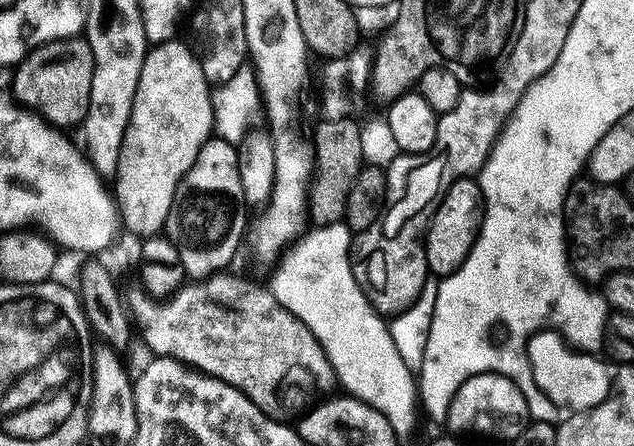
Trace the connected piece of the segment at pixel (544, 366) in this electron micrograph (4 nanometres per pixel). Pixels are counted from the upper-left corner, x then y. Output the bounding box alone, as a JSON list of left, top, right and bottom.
[522,330,613,425]

